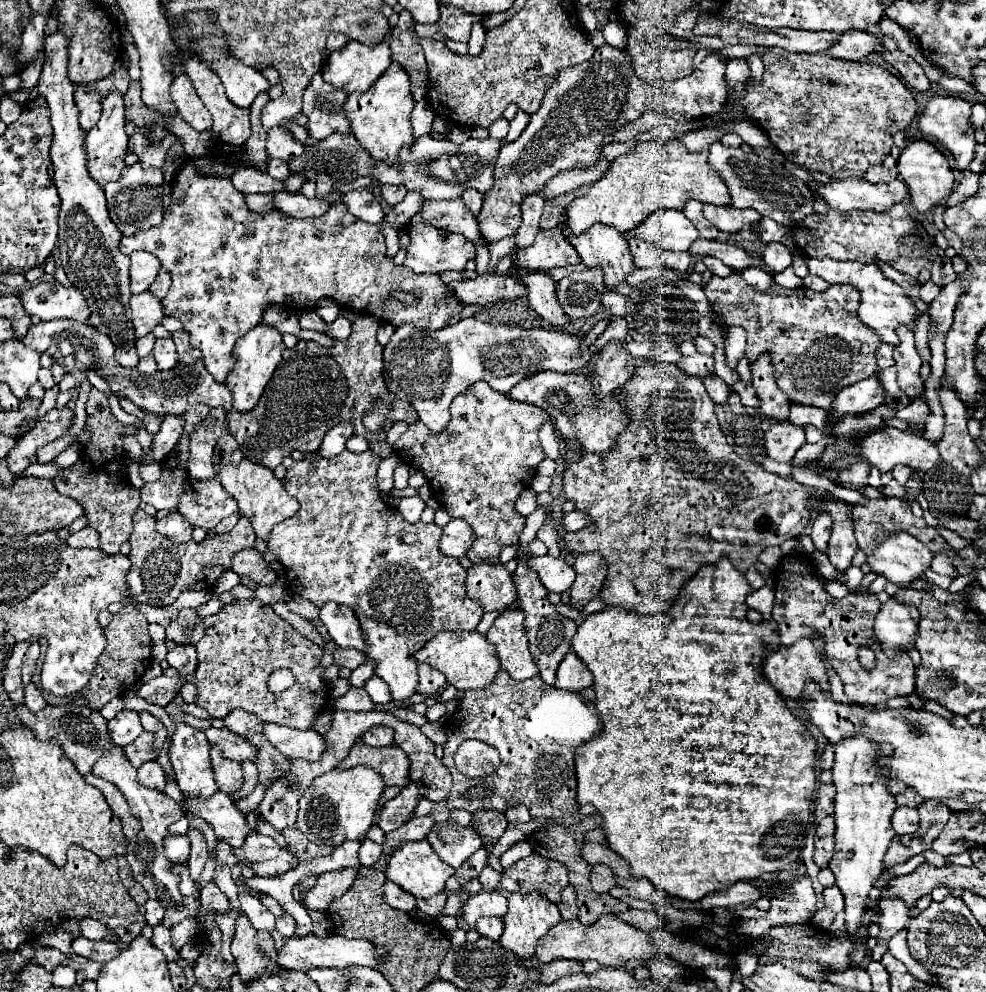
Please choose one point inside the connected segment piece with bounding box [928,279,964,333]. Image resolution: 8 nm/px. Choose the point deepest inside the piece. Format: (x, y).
(942, 308)

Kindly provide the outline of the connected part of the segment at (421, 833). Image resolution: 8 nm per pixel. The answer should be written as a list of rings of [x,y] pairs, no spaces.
[[[432,815],[408,819],[402,827],[398,827],[398,829],[392,831],[392,833],[388,833],[388,835],[386,835],[386,841],[388,841],[388,845],[394,849],[394,847],[398,847],[398,845],[404,843],[404,841],[418,841],[418,839],[424,839],[426,833],[432,829],[432,825],[434,825]]]

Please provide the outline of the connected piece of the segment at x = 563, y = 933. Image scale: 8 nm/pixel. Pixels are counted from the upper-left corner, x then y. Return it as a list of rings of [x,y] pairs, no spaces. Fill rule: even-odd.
[[[602,915],[592,925],[582,925],[578,919],[564,919],[540,939],[538,961],[550,963],[554,959],[594,959],[604,967],[622,967],[628,959],[650,959],[658,955],[648,933],[620,921],[616,915]]]

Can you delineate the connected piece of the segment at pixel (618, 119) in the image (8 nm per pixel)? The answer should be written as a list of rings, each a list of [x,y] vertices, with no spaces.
[[[602,45],[586,63],[562,69],[522,135],[512,143],[504,143],[498,153],[495,166],[514,166],[514,170],[502,170],[502,175],[496,176],[494,187],[484,193],[484,205],[476,217],[482,239],[494,243],[514,235],[520,227],[520,203],[526,195],[540,193],[546,183],[562,171],[594,165],[602,149],[602,139],[638,119],[642,113],[654,111],[684,123],[720,111],[728,95],[724,63],[718,53],[710,53],[692,75],[678,79],[678,83],[654,85],[636,77],[624,51]]]

